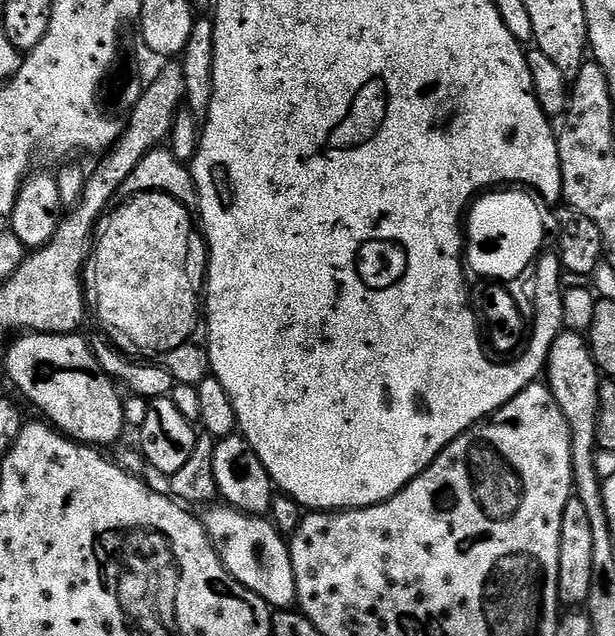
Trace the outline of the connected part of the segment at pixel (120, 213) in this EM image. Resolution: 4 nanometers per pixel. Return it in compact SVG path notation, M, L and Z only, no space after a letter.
M137 194L118 206L109 209L96 223L94 241L82 275L84 297L91 313L92 310L96 313L102 325L109 326L138 349L163 356L195 335L192 333L196 330L196 313L202 310L208 247L201 231L192 227L193 211L170 196Z

